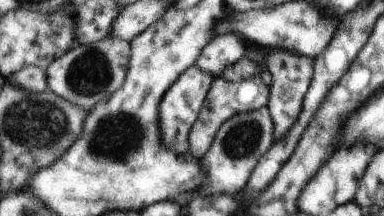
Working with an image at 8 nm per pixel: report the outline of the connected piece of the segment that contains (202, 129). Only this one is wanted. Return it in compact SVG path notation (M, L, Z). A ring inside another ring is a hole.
M215 77L212 89L209 91L208 100L203 103L200 117L190 133L190 150L194 156L202 160L212 149L217 133L221 126L230 118L241 113L248 113L267 107L269 104L269 86L261 80L261 77L253 77L241 82L229 81L226 78Z

